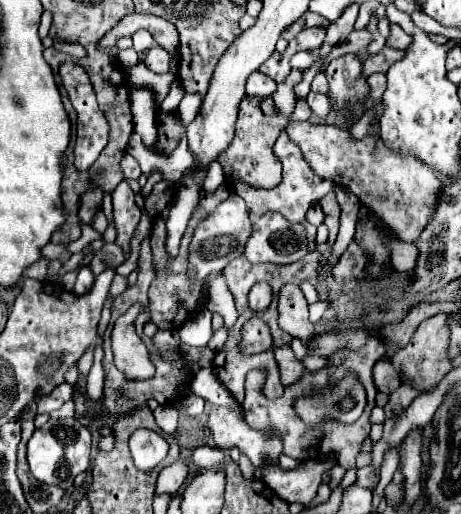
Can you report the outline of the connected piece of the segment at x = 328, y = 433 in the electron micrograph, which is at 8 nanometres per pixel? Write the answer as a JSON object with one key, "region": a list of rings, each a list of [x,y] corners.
{"region":[[[251,370],[247,374],[247,396],[243,400],[243,412],[245,412],[245,422],[249,426],[255,426],[259,432],[273,432],[283,440],[283,450],[287,456],[307,462],[307,460],[317,460],[325,458],[331,454],[331,450],[347,454],[347,456],[337,456],[337,464],[343,466],[345,470],[355,468],[355,424],[343,424],[339,420],[325,420],[317,426],[305,424],[297,412],[295,412],[295,398],[297,392],[285,392],[281,398],[267,398],[263,394],[263,382],[265,382],[265,372],[263,370]]]}

